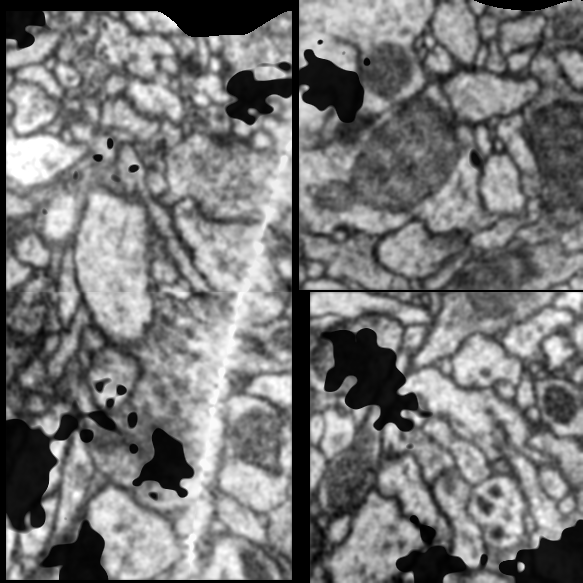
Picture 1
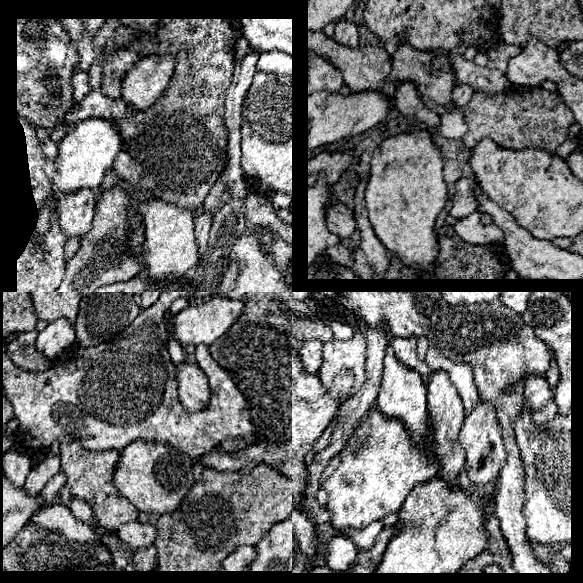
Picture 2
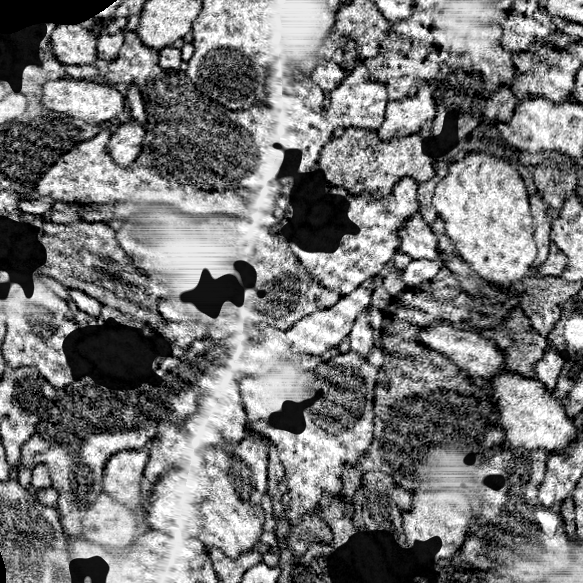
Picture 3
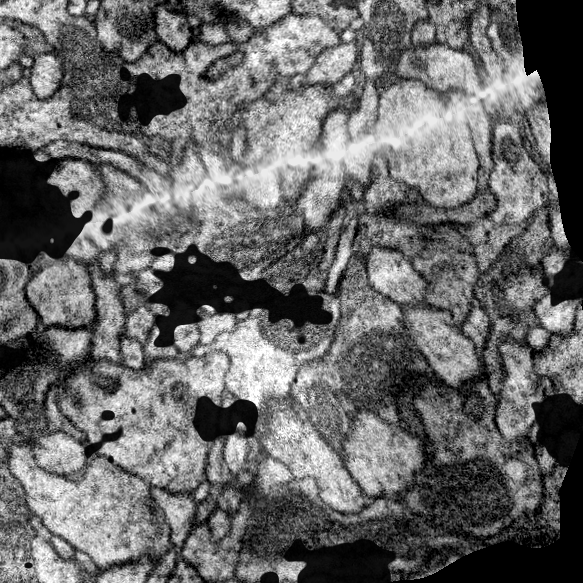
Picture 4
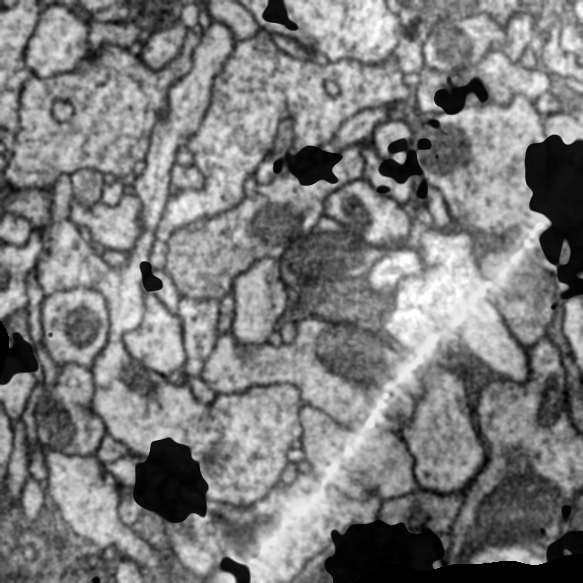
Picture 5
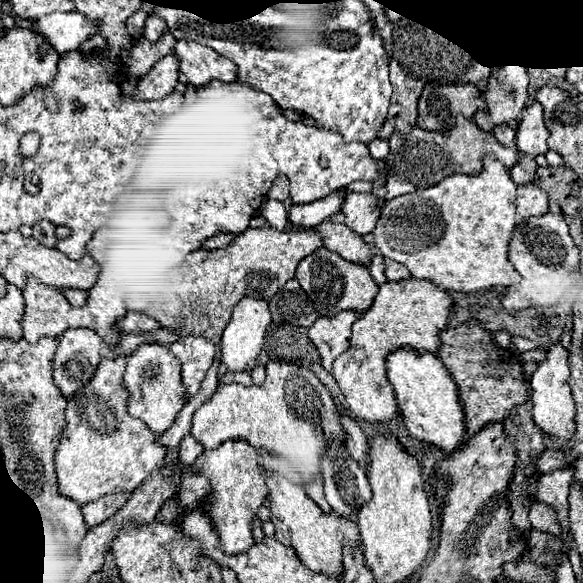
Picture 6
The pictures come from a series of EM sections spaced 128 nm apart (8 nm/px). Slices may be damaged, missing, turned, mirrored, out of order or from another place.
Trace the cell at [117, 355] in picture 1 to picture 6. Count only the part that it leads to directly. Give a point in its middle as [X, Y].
[407, 312]

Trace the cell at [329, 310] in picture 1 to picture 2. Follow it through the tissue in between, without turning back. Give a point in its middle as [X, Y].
[56, 518]

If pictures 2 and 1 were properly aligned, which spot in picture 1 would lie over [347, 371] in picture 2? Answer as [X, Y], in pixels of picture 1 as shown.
[340, 430]

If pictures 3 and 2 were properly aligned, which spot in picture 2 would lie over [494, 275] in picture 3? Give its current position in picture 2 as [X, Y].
[409, 229]

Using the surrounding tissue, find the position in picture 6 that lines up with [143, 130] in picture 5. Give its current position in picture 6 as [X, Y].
[111, 177]

